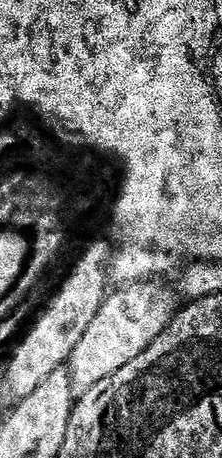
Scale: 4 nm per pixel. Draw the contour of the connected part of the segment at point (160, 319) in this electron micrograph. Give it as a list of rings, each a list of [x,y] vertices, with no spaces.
[[[157,280],[140,281],[119,289],[122,289],[119,293],[114,291],[107,296],[100,311],[96,311],[96,319],[92,319],[88,331],[84,331],[84,339],[80,339],[80,343],[76,343],[76,351],[72,351],[68,370],[75,394],[86,393],[96,387],[100,379],[108,379],[108,375],[116,375],[120,367],[128,367],[128,363],[132,363],[140,351],[148,351],[150,344],[174,318],[176,293],[169,284]]]

